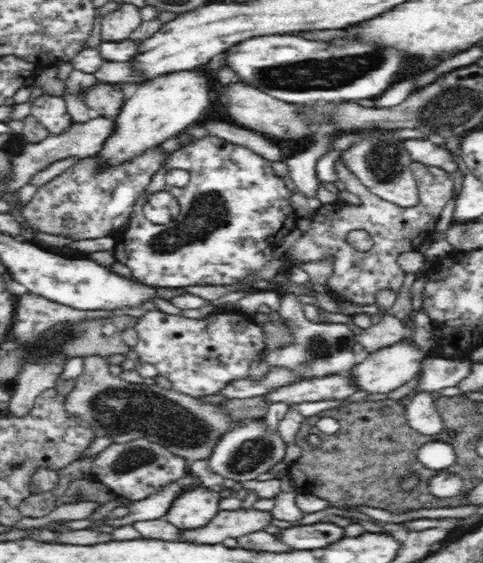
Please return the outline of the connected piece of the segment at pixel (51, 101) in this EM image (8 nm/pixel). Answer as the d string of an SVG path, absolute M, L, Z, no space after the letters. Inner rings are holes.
M46 92L30 98L30 114L51 134L63 133L71 124L72 116L67 112L63 97L51 96Z

